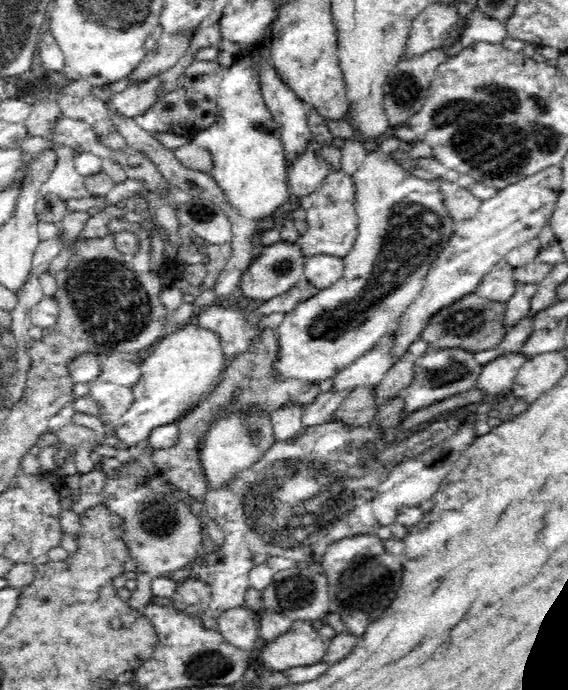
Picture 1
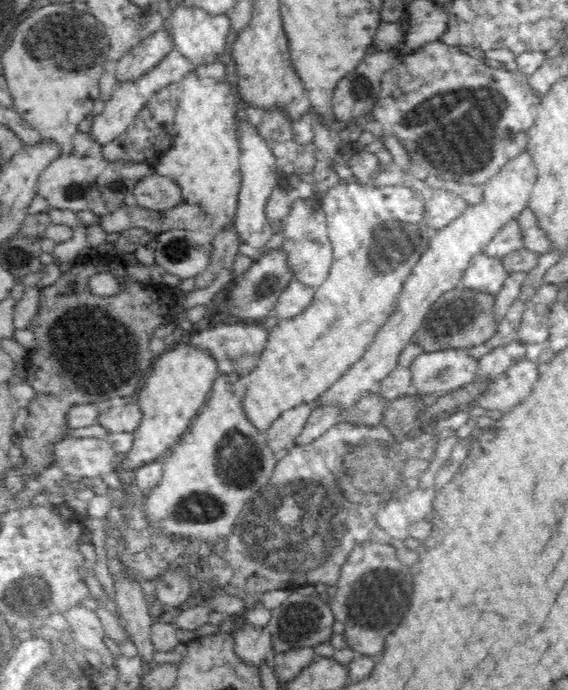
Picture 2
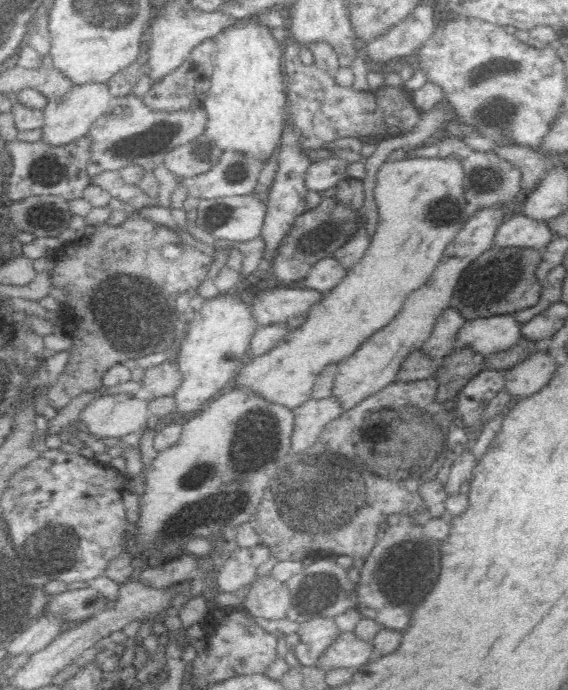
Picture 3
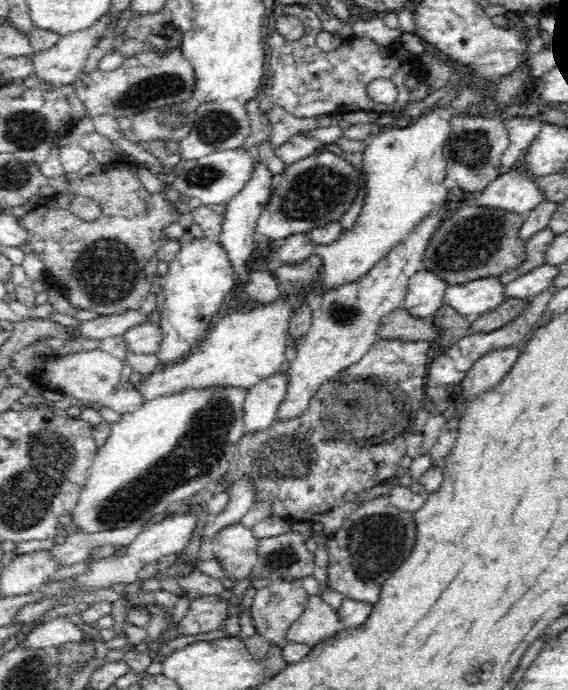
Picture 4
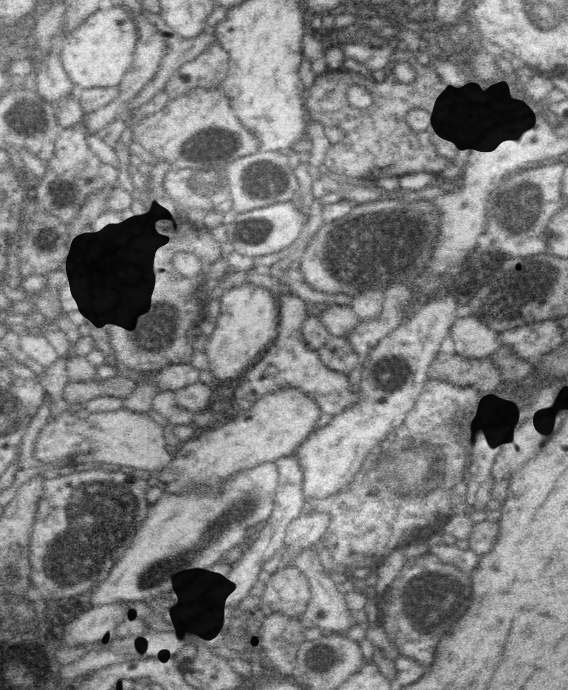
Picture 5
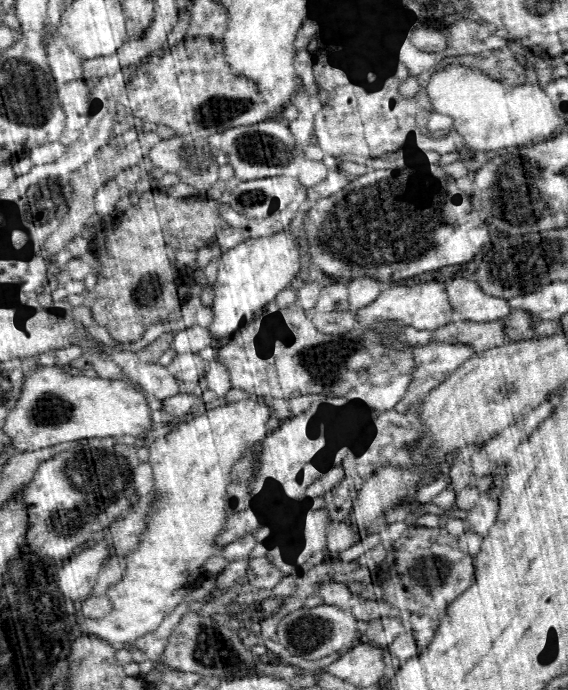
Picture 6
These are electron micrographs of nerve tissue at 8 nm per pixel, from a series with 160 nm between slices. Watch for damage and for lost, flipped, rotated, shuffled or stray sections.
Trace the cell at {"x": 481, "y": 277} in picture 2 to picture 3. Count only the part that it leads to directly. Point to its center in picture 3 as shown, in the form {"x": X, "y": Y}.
{"x": 519, "y": 232}

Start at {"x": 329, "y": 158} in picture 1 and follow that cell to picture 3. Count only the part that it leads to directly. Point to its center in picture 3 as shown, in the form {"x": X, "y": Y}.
{"x": 322, "y": 177}

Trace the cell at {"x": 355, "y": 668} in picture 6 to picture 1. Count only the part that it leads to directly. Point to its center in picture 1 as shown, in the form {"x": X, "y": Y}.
{"x": 303, "y": 646}

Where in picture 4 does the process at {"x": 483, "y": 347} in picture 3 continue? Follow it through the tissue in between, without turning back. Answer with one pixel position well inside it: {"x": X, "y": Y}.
{"x": 471, "y": 299}

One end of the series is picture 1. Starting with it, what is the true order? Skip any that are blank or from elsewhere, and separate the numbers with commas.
1, 2, 3, 4, 5, 6

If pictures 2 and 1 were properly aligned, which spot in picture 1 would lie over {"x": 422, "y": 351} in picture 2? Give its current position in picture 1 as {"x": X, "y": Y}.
{"x": 441, "y": 343}

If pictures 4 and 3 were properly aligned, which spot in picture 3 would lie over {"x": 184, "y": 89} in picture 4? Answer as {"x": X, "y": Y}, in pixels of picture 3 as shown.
{"x": 210, "y": 125}

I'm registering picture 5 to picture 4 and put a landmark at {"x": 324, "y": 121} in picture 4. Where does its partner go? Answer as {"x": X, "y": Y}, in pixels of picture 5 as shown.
{"x": 360, "y": 178}

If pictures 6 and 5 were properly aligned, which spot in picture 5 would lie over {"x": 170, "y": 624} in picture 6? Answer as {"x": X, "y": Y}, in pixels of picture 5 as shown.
{"x": 180, "y": 650}

